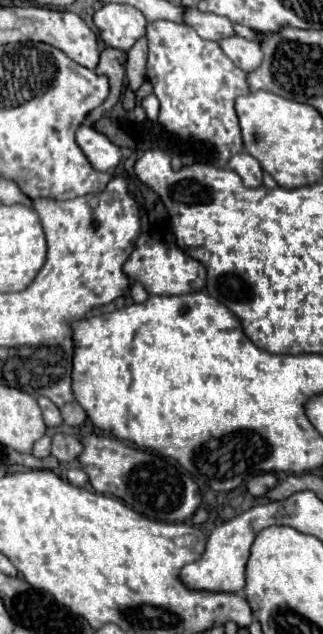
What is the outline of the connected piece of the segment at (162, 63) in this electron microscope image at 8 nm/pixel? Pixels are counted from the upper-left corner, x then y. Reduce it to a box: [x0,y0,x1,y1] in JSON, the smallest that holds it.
[146,21,250,167]

